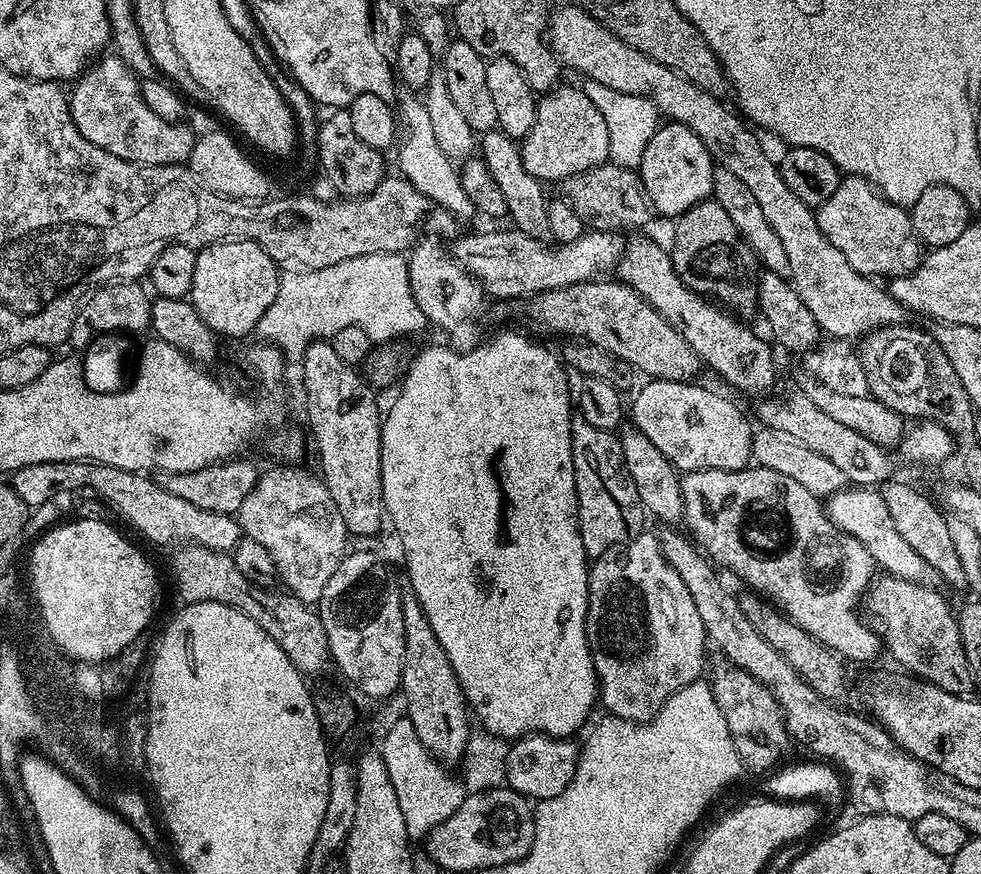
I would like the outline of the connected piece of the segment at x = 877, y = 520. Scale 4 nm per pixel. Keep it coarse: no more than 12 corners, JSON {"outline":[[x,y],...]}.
{"outline":[[845,486],[828,516],[897,581],[931,585],[930,562],[898,534],[879,491]]}

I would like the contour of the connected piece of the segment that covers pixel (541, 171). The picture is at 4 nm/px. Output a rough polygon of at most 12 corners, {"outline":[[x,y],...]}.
{"outline":[[580,86],[536,105],[522,166],[563,182],[609,163],[610,133]]}

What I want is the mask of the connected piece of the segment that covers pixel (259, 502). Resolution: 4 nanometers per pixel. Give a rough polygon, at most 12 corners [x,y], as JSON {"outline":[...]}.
{"outline":[[263,469],[238,519],[316,606],[350,537],[323,479]]}

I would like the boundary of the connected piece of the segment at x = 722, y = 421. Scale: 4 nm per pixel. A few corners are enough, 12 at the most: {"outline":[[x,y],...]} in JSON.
{"outline":[[649,379],[630,420],[681,473],[737,472],[754,428],[736,404]]}

